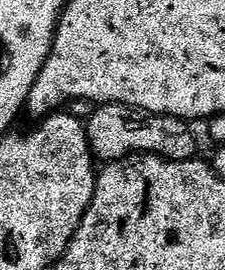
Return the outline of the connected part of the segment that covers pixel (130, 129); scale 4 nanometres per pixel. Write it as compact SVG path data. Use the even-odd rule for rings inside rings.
M105 103L87 117L89 134L89 150L98 162L118 161L121 157L129 157L132 153L155 153L169 161L192 161L198 156L197 137L192 133L190 122L180 117L168 117L165 113L149 113L146 109L134 109L131 105Z

